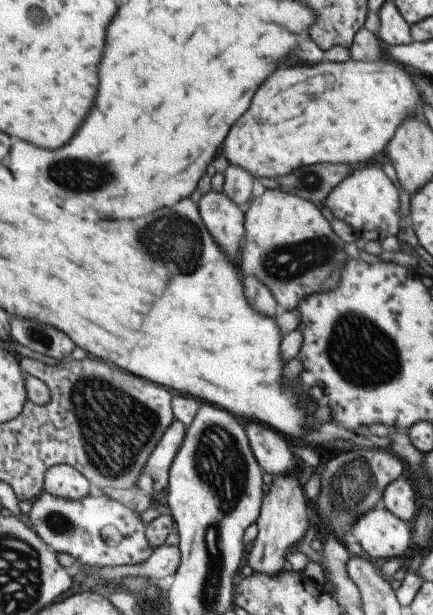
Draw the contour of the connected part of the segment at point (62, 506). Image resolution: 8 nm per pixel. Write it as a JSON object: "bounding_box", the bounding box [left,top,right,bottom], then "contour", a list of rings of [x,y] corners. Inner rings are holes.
{"bounding_box":[27,490,153,568],"contour":[[[40,490],[39,494],[31,500],[27,516],[34,533],[55,553],[73,557],[76,565],[119,568],[146,561],[153,553],[146,541],[145,526],[142,525],[139,515],[120,502],[95,491],[81,500],[72,501]]]}

